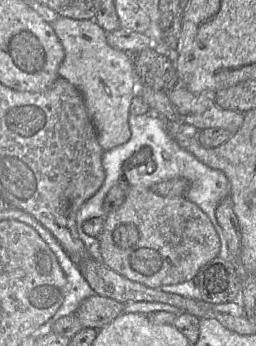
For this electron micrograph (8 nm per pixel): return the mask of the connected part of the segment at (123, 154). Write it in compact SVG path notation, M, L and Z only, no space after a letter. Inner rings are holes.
M153 112L144 115L130 113L129 127L131 137L126 143L104 151L102 166L105 172L105 180L100 189L82 204L76 216L77 232L85 245L87 255L101 261L98 239L87 235L83 231L82 226L91 218L104 217L106 215L103 209L103 201L108 191L117 182L125 180L130 186L150 188L156 183L182 177L186 178L190 183L190 187L184 197L196 204L209 217L220 239L218 257L223 260L229 260L230 252L227 240L215 213L219 203L223 199L230 197L230 185L226 175L220 170L205 165L193 154L181 148L166 131L164 119Z

